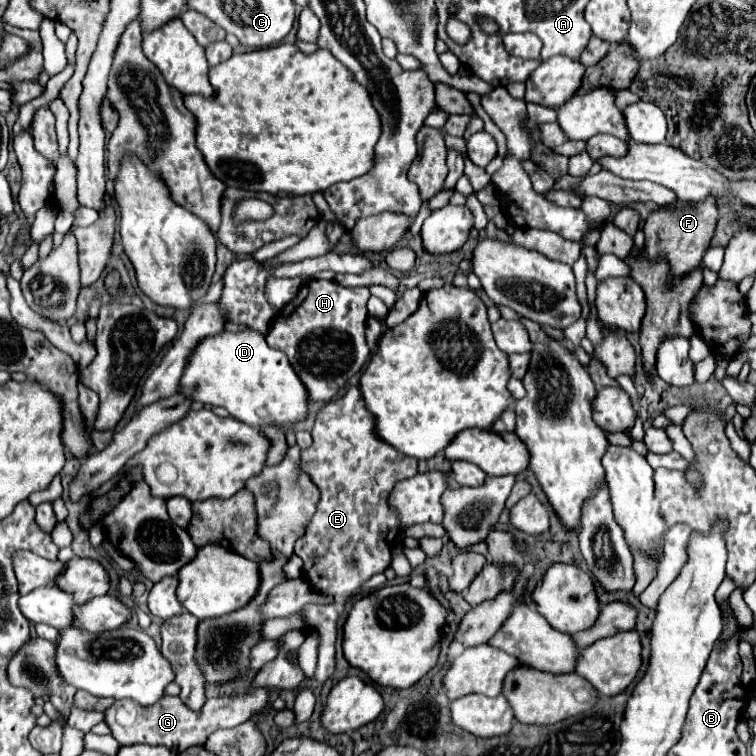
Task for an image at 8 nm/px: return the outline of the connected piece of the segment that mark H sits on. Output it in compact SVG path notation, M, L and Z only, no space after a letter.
M308 280L296 300L288 302L274 318L266 340L268 346L288 356L294 372L304 382L308 400L332 400L368 360L370 348L366 344L364 328L368 320L366 302L368 288L340 288L334 280Z

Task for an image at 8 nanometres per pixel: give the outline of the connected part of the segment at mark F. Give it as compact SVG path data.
M710 196L702 202L676 200L672 204L660 206L658 210L654 210L648 216L648 220L642 228L644 236L646 236L644 250L648 252L650 258L656 258L656 254L668 254L668 258L672 258L672 266L676 266L676 270L692 270L692 266L696 266L696 262L702 262L702 256L710 246L710 240L712 240L714 228L716 228L716 220L718 220L718 204L716 204L714 196Z

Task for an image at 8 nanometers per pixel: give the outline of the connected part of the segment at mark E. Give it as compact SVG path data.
M350 390L340 396L334 402L328 402L316 416L316 424L312 430L312 446L302 450L302 460L300 468L310 476L310 480L318 486L320 490L320 500L316 504L316 512L312 514L310 522L304 528L304 534L296 540L294 554L298 554L304 560L302 576L308 582L310 590L322 596L332 596L332 604L306 604L302 608L304 614L304 624L306 632L316 632L320 638L318 646L318 666L316 666L316 680L324 684L336 668L334 654L336 654L336 636L338 636L338 616L344 610L344 604L350 596L354 596L360 586L370 580L374 574L384 572L390 566L392 550L394 550L394 540L398 538L400 532L400 522L396 522L396 514L388 508L388 494L392 486L404 478L410 478L418 472L418 460L408 458L406 454L400 454L396 448L388 446L386 442L380 442L374 432L374 418L364 410L364 402L360 398L358 390Z

